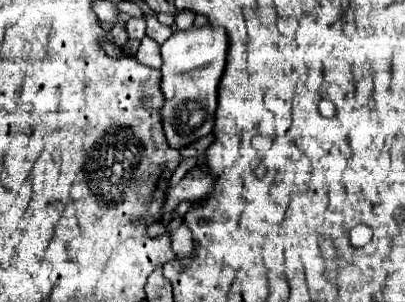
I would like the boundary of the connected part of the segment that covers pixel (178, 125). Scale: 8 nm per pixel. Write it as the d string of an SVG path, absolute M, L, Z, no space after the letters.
M210 25L200 29L192 27L188 31L174 31L172 37L162 43L160 91L164 95L164 105L160 107L160 121L166 141L172 149L182 149L212 131L218 103L218 83L226 67L226 51L226 33Z

